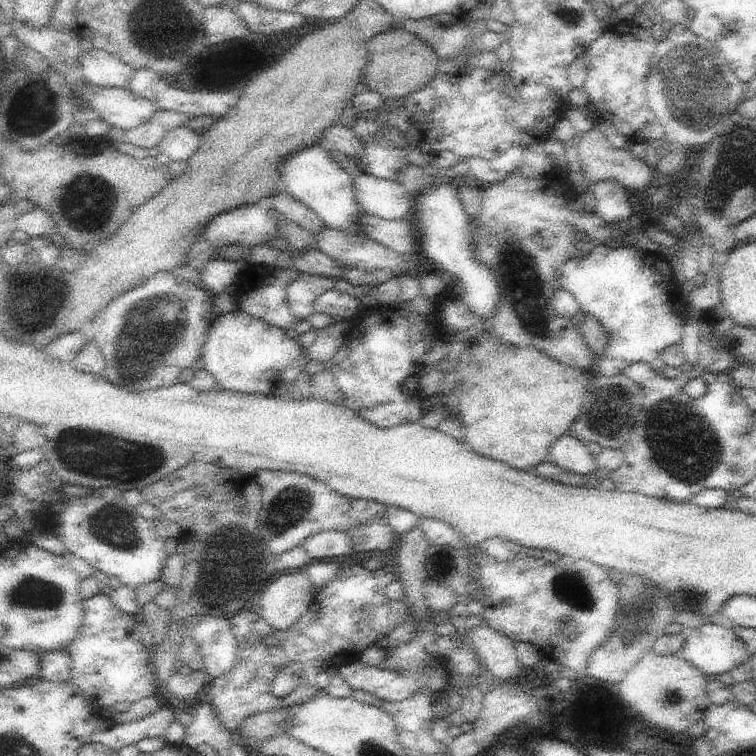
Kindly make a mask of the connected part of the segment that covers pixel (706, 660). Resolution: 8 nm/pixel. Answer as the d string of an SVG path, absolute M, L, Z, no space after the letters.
M708 622L687 632L681 655L708 677L730 674L734 668L752 659L748 646L734 628Z

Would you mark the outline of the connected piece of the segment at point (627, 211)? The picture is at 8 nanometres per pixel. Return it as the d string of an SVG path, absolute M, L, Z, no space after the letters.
M604 180L594 184L591 189L596 198L596 214L603 222L614 224L627 221L633 215L633 210L628 202L628 192L620 182Z

